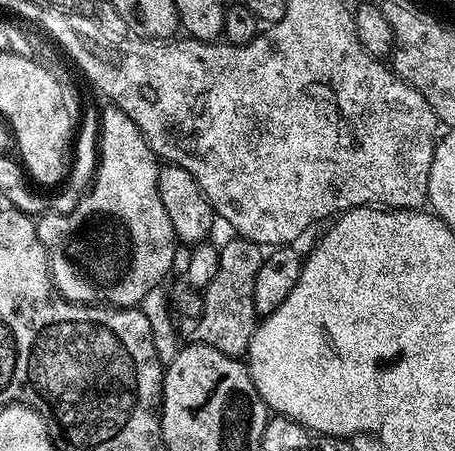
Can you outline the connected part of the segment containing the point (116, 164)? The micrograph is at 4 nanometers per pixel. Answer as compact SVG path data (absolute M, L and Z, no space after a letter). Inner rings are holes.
M114 107L102 110L97 170L89 189L91 195L84 196L71 214L56 216L51 222L38 222L39 238L51 260L51 278L65 299L80 303L106 303L111 307L135 307L166 279L167 272L175 265L177 238L157 187L160 164L160 158L148 147L147 140L125 111Z

